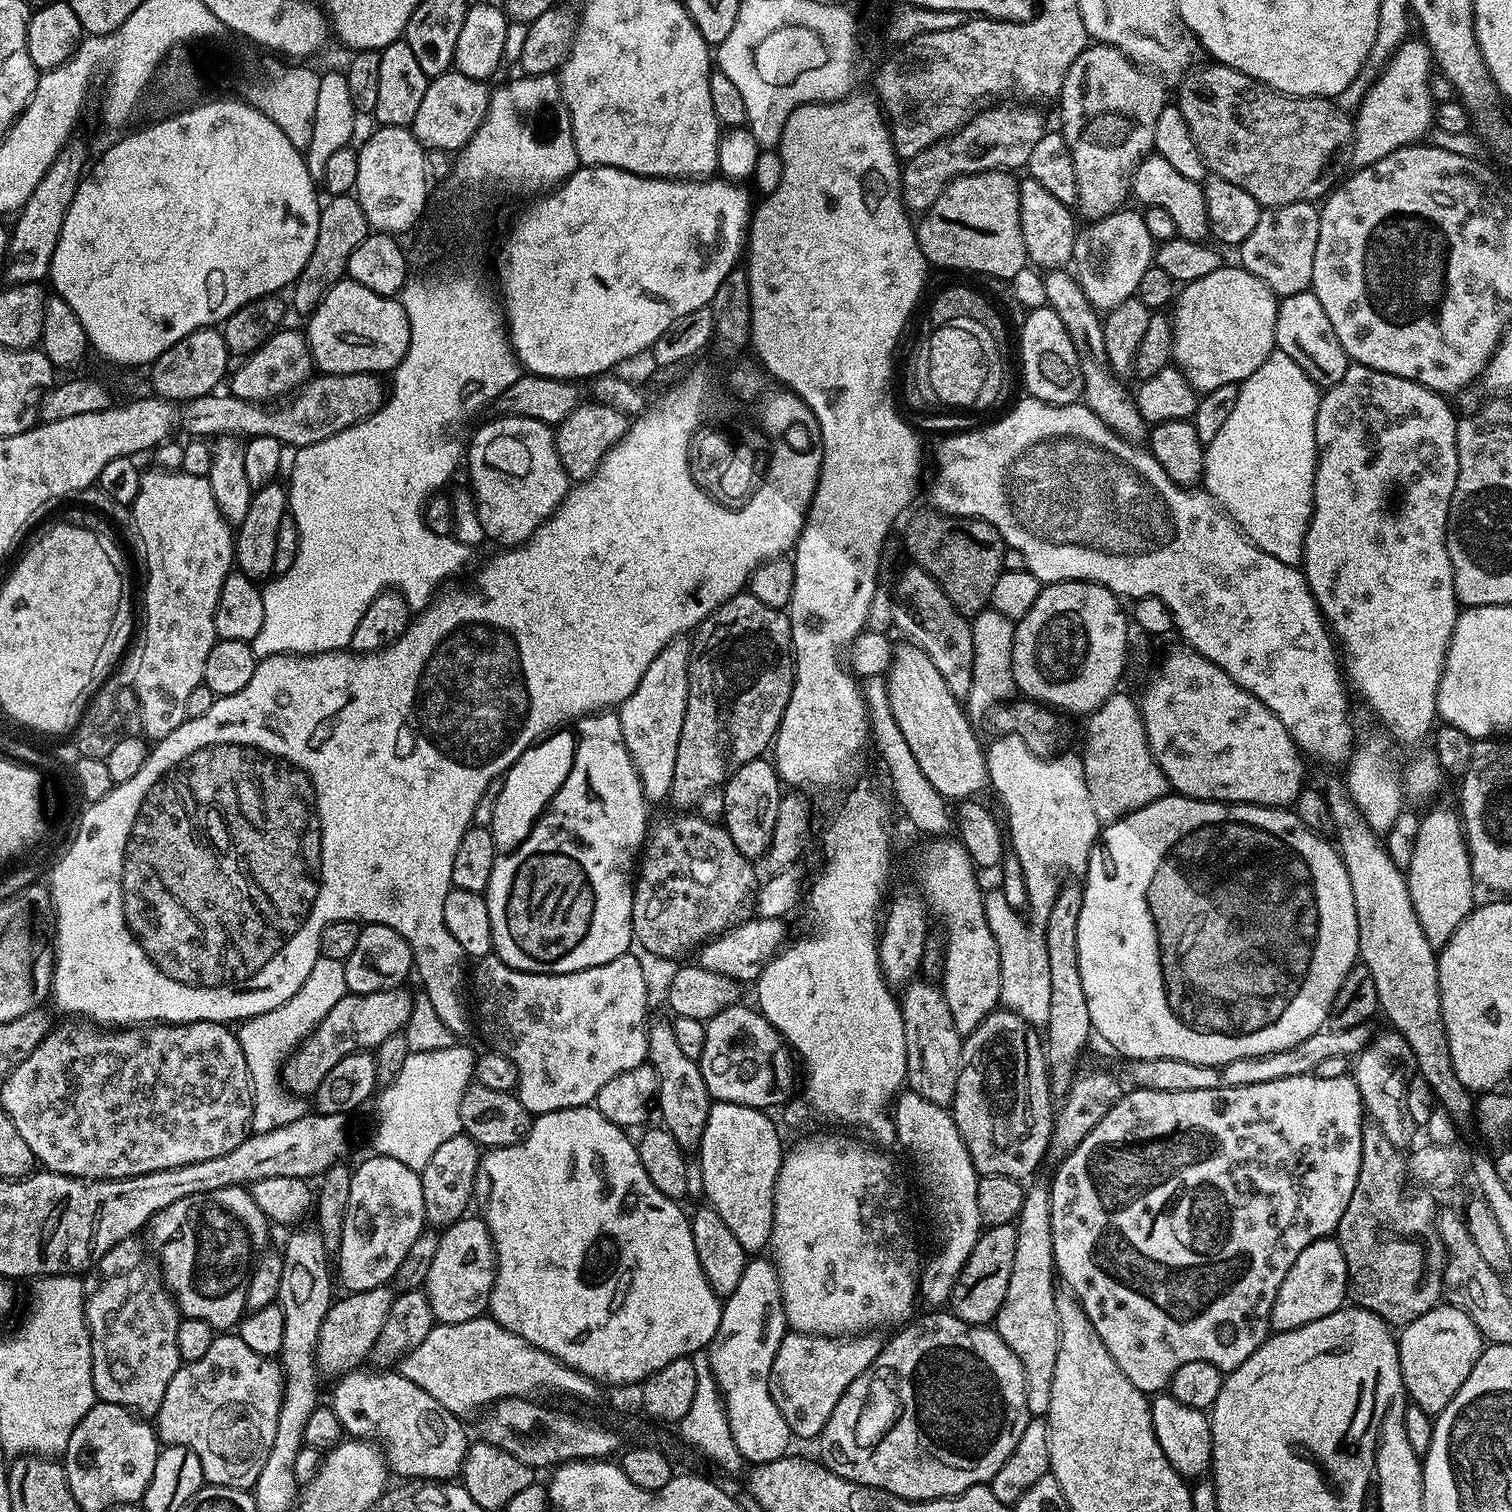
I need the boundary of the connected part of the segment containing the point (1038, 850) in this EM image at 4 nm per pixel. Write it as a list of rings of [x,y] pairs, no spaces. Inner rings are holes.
[[[1006,732],[997,735],[997,740],[992,745],[987,745],[986,755],[988,757],[988,784],[990,788],[1000,795],[1000,800],[1004,803],[1008,810],[1008,828],[1006,824],[1007,833],[1012,834],[1012,844],[1010,844],[1011,851],[1015,852],[1018,862],[1022,862],[1022,874],[1026,874],[1026,894],[1028,895],[1028,903],[1026,911],[1029,912],[1028,921],[1024,921],[1019,916],[1017,909],[1004,898],[999,890],[989,891],[984,898],[984,909],[986,910],[986,922],[990,922],[990,930],[994,934],[994,942],[998,942],[998,958],[1000,959],[1000,1004],[1005,1009],[1022,1017],[1027,1024],[1033,1026],[1047,1025],[1050,1018],[1050,958],[1046,958],[1046,938],[1044,931],[1046,930],[1046,918],[1050,918],[1050,908],[1054,906],[1054,900],[1058,898],[1060,889],[1064,887],[1065,883],[1071,881],[1073,878],[1080,878],[1087,873],[1088,859],[1092,853],[1092,849],[1098,843],[1098,837],[1102,831],[1102,823],[1094,814],[1093,803],[1090,802],[1090,791],[1086,786],[1086,774],[1084,773],[1084,761],[1079,755],[1064,756],[1065,754],[1057,754],[1051,758],[1043,756],[1035,756],[1032,751],[1026,746],[1026,742],[1016,732]]]

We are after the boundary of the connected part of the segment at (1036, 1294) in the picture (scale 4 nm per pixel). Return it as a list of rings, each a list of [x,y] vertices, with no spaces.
[[[1047,1183],[1036,1184],[1025,1191],[1016,1233],[1018,1242],[1014,1245],[1014,1270],[1010,1270],[1010,1286],[1006,1286],[1006,1298],[998,1310],[994,1327],[1002,1342],[1014,1350],[1014,1358],[1022,1362],[1029,1417],[1044,1418],[1050,1410],[1050,1386],[1054,1386],[1054,1362],[1058,1362],[1060,1341],[1056,1309],[1058,1273],[1052,1237],[1052,1194]]]

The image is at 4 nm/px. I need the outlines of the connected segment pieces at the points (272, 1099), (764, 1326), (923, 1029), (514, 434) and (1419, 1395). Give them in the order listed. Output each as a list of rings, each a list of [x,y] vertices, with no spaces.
[[[317,955],[310,974],[306,974],[306,982],[302,982],[302,986],[298,986],[297,992],[286,998],[282,1006],[274,1006],[274,1010],[266,1010],[266,1014],[251,1016],[239,1025],[242,1054],[246,1054],[252,1083],[252,1132],[278,1130],[278,1126],[290,1126],[290,1122],[298,1122],[298,1118],[306,1115],[306,1108],[300,1101],[303,1099],[286,1087],[282,1073],[292,1053],[320,1025],[322,1018],[334,1010],[335,1004],[342,1002],[347,995],[344,961]]]
[[[768,1258],[749,1259],[744,1267],[742,1279],[738,1282],[738,1290],[723,1301],[720,1309],[720,1325],[714,1334],[712,1343],[706,1351],[710,1358],[710,1370],[724,1398],[724,1409],[728,1412],[730,1434],[734,1434],[734,1446],[738,1446],[741,1457],[749,1465],[774,1462],[778,1458],[789,1455],[788,1448],[794,1443],[790,1426],[786,1426],[786,1418],[774,1406],[774,1398],[770,1398],[768,1383],[770,1382],[770,1366],[774,1366],[774,1354],[778,1354],[778,1346],[786,1335],[788,1320],[784,1316],[784,1303],[780,1301],[780,1283],[776,1277],[776,1265]]]
[[[920,978],[907,985],[903,992],[900,1013],[906,1034],[907,1087],[927,1101],[947,1109],[958,1086],[962,1047],[960,1031],[954,1026],[943,991],[935,983]]]
[[[500,416],[496,418],[496,421],[488,428],[488,440],[480,440],[472,448],[472,453],[467,453],[466,464],[468,460],[468,476],[472,479],[472,485],[470,485],[470,491],[476,501],[476,513],[478,514],[478,522],[482,522],[482,530],[484,531],[485,537],[489,541],[496,540],[505,547],[515,547],[517,544],[521,544],[524,541],[530,539],[536,529],[548,519],[549,516],[555,512],[556,508],[560,503],[563,502],[565,496],[568,494],[570,487],[570,481],[566,470],[562,466],[562,462],[558,458],[558,450],[556,449],[556,437],[553,429],[547,424],[538,422],[534,418],[522,418],[521,416]]]
[[[1447,1302],[1422,1314],[1422,1318],[1403,1325],[1398,1332],[1398,1343],[1407,1399],[1430,1414],[1446,1410],[1454,1394],[1462,1390],[1462,1382],[1470,1378],[1470,1370],[1474,1370],[1486,1347],[1486,1341],[1472,1319]]]

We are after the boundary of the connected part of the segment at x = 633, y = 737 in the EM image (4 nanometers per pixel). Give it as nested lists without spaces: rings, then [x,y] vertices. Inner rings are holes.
[[[687,639],[671,640],[660,651],[658,658],[646,666],[646,674],[642,674],[642,682],[638,682],[634,694],[630,694],[630,698],[626,698],[618,708],[624,745],[636,768],[644,798],[649,802],[669,799],[674,758],[678,758],[678,738],[682,734],[682,718],[686,718],[691,649]]]

